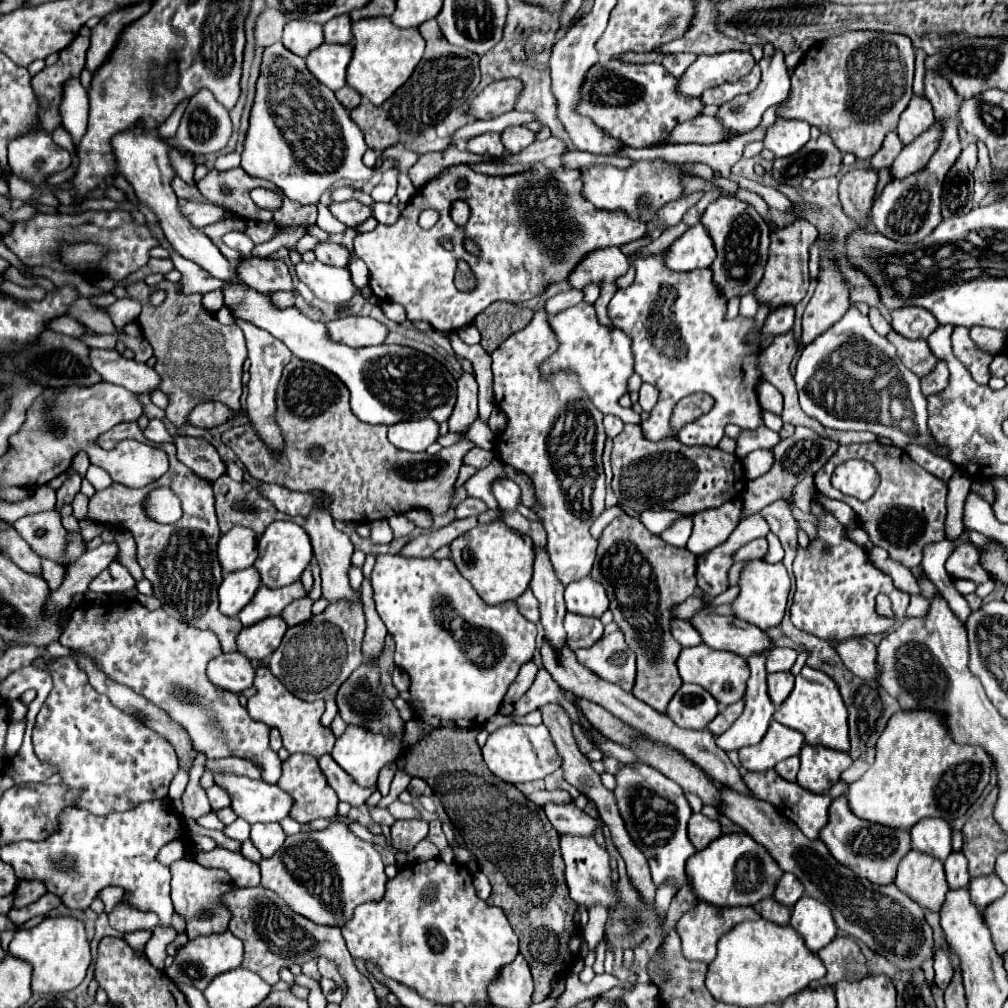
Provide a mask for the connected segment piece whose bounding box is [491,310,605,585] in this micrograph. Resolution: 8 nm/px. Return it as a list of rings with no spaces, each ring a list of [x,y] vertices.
[[[540,310],[534,313],[531,323],[525,329],[507,337],[491,353],[495,405],[505,411],[509,419],[507,429],[495,441],[495,449],[499,451],[503,463],[509,463],[531,477],[537,497],[533,511],[547,531],[547,553],[551,557],[557,579],[563,585],[569,585],[571,581],[589,575],[599,545],[597,539],[591,537],[589,529],[593,521],[605,511],[605,473],[601,465],[605,431],[601,423],[603,413],[593,407],[593,403],[583,395],[583,391],[579,391],[579,387],[575,387],[575,379],[563,379],[563,375],[559,375],[559,379],[551,379],[551,383],[543,383],[539,379],[539,363],[547,359],[555,347],[557,343],[555,335],[551,335],[547,313]]]

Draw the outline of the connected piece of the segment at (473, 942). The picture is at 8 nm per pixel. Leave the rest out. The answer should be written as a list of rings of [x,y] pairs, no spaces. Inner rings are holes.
[[[439,857],[401,867],[399,873],[387,881],[385,897],[379,903],[363,903],[355,909],[351,923],[343,927],[343,937],[353,959],[375,963],[385,977],[403,983],[427,1001],[445,1005],[461,1001],[465,1007],[473,1007],[475,1003],[491,1005],[489,985],[499,979],[501,969],[519,953],[517,935],[505,913],[477,897],[471,871],[459,863],[447,865]]]

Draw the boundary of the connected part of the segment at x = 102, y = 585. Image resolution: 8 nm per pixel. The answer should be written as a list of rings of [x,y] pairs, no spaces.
[[[113,561],[111,567],[105,569],[101,575],[97,575],[89,585],[91,591],[101,591],[101,593],[123,593],[133,587],[135,587],[135,579],[117,561]]]

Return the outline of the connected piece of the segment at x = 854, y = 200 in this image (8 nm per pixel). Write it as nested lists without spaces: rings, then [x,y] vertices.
[[[853,169],[843,175],[839,185],[839,199],[847,217],[859,227],[869,227],[869,211],[873,207],[877,185],[875,169]]]

